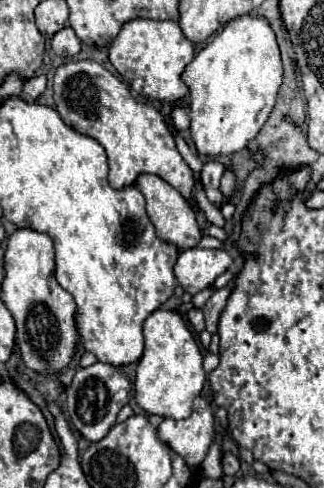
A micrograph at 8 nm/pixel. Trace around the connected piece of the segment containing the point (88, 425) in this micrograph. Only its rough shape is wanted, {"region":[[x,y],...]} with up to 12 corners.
{"region":[[96,362],[66,390],[70,422],[90,442],[102,440],[130,382]]}

